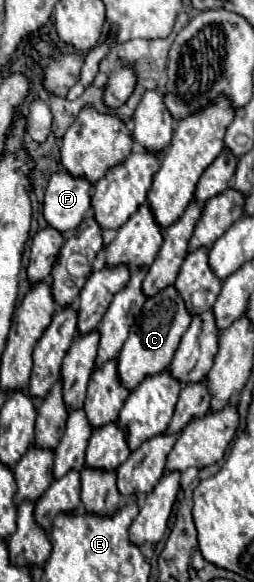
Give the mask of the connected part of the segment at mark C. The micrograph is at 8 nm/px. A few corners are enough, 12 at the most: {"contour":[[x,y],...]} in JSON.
{"contour":[[173,285],[147,297],[119,353],[127,389],[169,363],[193,315]]}

